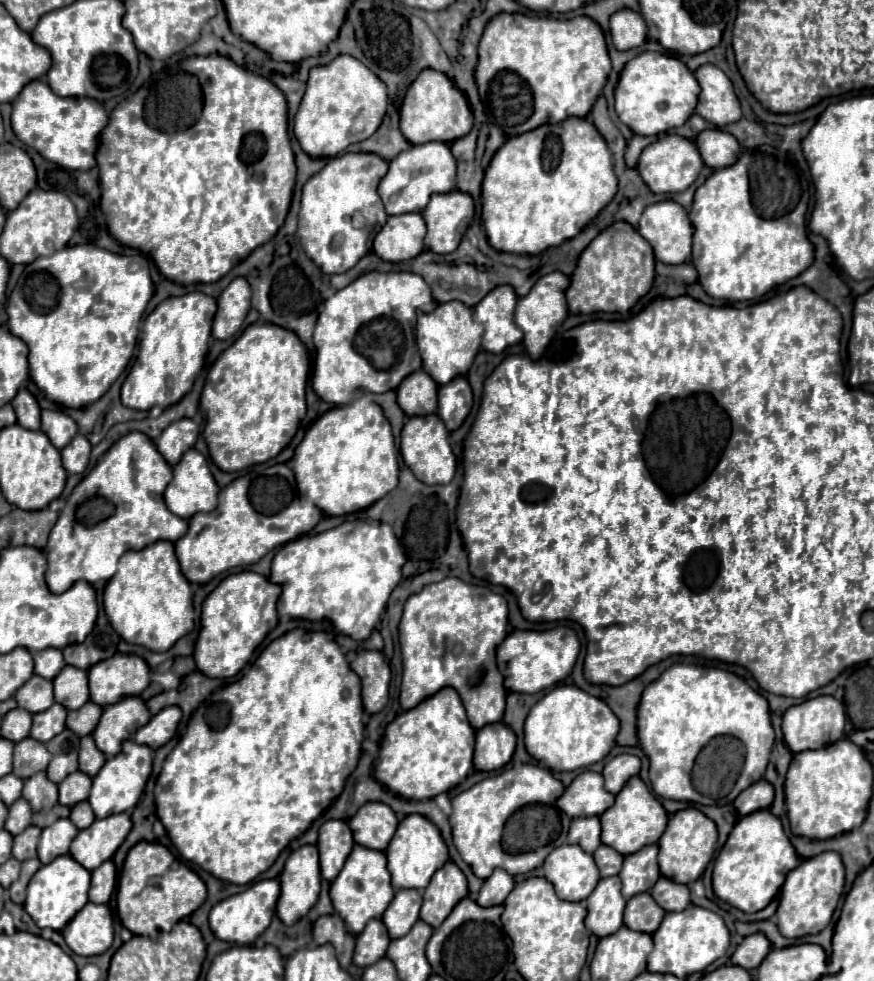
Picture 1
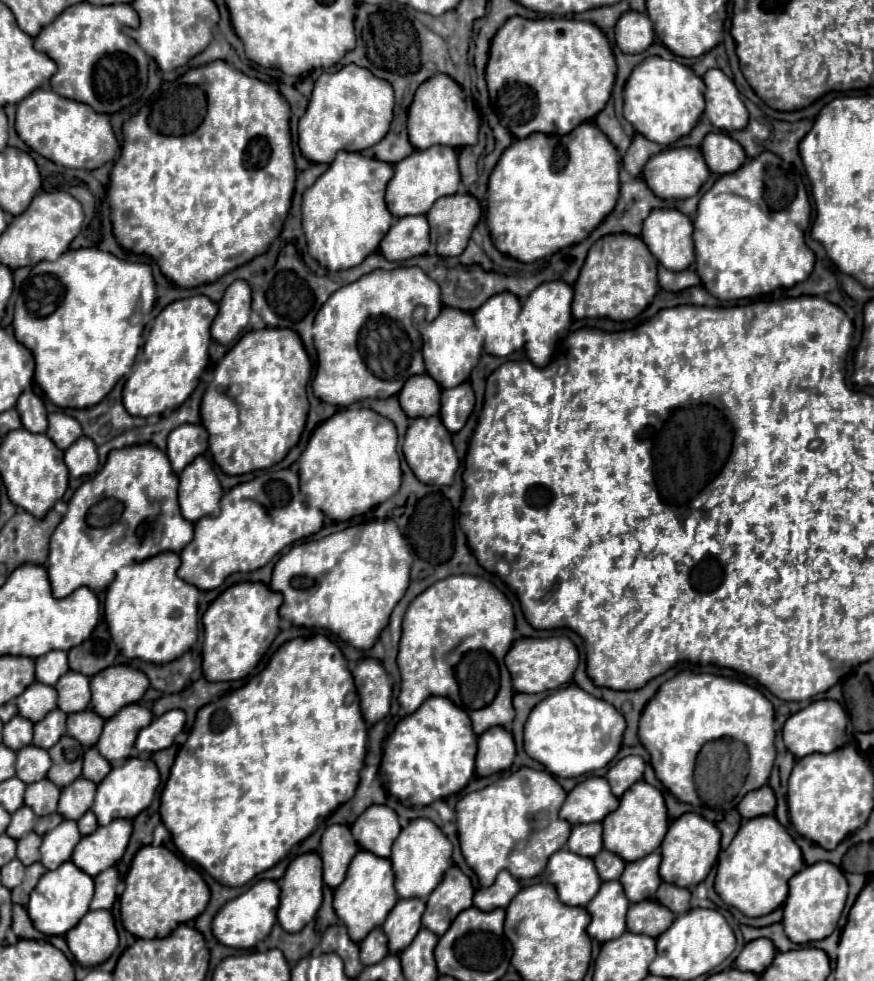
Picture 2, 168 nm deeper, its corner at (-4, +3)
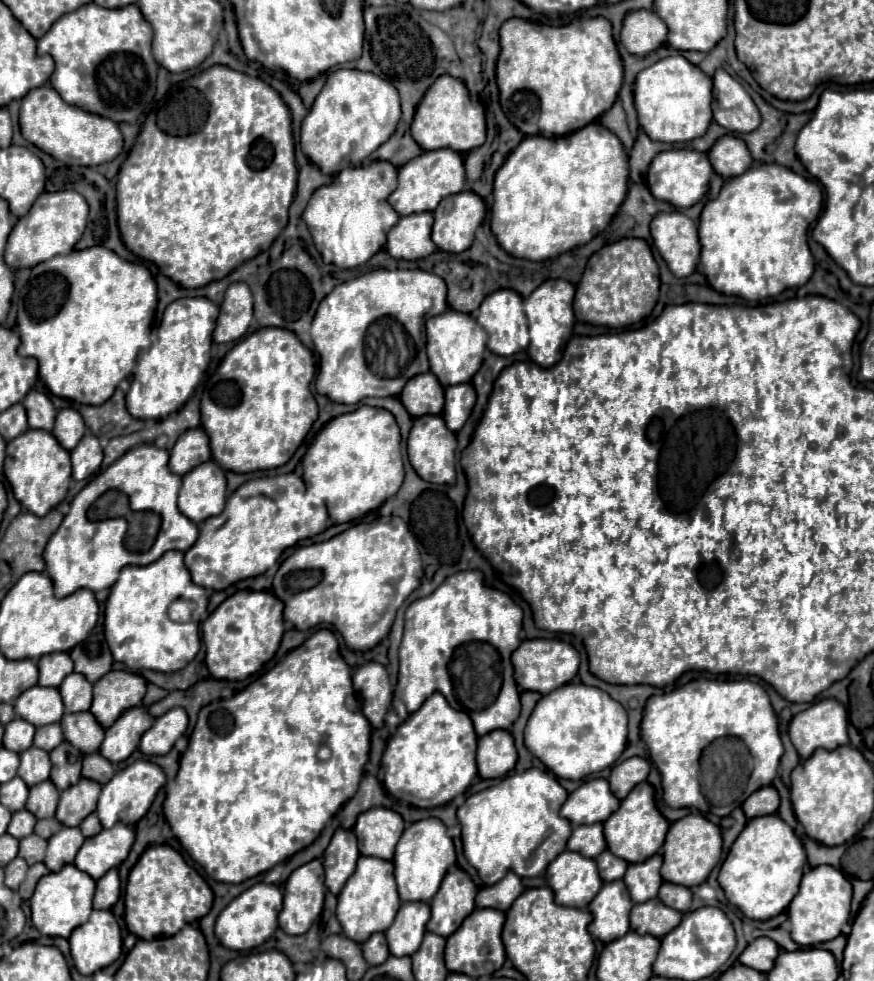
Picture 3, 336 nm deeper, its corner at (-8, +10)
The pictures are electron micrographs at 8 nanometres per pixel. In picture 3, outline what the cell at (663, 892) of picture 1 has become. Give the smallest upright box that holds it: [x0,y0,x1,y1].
[658,882,692,912]

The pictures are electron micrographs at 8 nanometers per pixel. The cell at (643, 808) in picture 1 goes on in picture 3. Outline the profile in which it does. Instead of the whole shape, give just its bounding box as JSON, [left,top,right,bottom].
[604,782,670,862]

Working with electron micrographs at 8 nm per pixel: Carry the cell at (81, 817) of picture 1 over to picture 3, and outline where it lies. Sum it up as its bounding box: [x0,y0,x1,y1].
[80,812,102,838]

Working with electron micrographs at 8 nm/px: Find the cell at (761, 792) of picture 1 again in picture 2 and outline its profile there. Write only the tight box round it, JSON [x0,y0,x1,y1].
[738,785,776,819]

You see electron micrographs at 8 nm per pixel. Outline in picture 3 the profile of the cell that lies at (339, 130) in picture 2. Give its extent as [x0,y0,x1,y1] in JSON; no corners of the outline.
[300,68,400,174]

